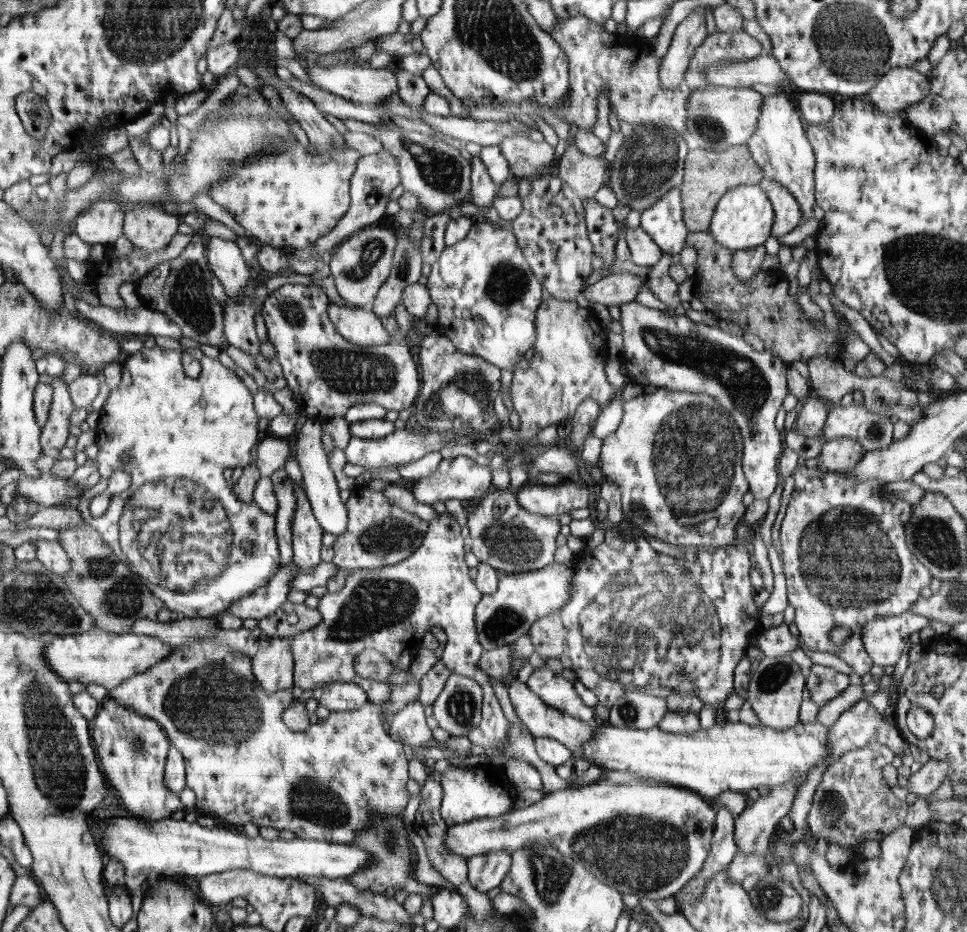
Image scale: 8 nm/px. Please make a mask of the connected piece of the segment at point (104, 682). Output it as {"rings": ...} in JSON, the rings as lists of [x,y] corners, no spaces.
{"rings":[[[100,629],[81,634],[48,637],[44,644],[46,644],[44,648],[46,663],[56,675],[68,683],[76,680],[77,683],[86,686],[90,684],[103,686],[108,693],[122,682],[126,682],[128,678],[150,670],[158,662],[168,660],[168,656],[174,653],[172,646],[164,645],[158,638],[131,633],[114,634]]]}

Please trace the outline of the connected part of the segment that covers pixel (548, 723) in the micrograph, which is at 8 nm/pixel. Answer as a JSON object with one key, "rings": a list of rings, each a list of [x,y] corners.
{"rings":[[[517,679],[510,682],[510,686],[508,686],[508,696],[510,697],[510,702],[518,718],[520,718],[521,722],[531,732],[532,736],[548,737],[561,742],[571,750],[572,755],[576,758],[582,756],[581,748],[588,741],[591,741],[595,735],[595,725],[582,722],[577,718],[564,714],[564,712],[560,712],[560,710],[554,710],[554,708],[546,706],[524,682],[521,683]]]}

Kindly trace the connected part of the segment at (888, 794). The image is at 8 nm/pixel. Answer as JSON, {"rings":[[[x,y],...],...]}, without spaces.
{"rings":[[[877,742],[845,752],[828,766],[822,782],[813,792],[806,817],[809,833],[820,838],[822,844],[833,842],[842,848],[863,846],[865,841],[880,841],[897,828],[904,826],[908,803],[899,802],[883,778],[883,767],[891,764],[895,752]]]}

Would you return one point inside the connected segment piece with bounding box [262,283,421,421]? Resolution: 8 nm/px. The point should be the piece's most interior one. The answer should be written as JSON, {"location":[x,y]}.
{"location":[326,374]}

